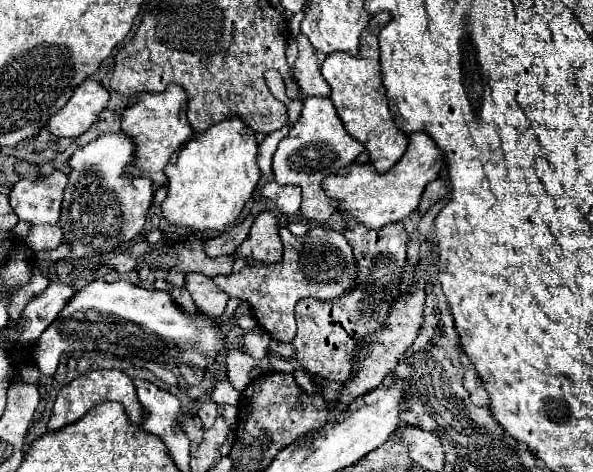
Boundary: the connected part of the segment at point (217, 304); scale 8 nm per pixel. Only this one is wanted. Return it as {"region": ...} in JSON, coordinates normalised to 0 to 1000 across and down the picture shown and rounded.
{"region":[[[317,576],[314,585],[314,602],[310,610],[320,619],[327,644],[351,669],[364,674],[374,669],[381,657],[381,640],[384,640],[384,623],[378,623],[358,589],[344,589],[334,576]]]}

